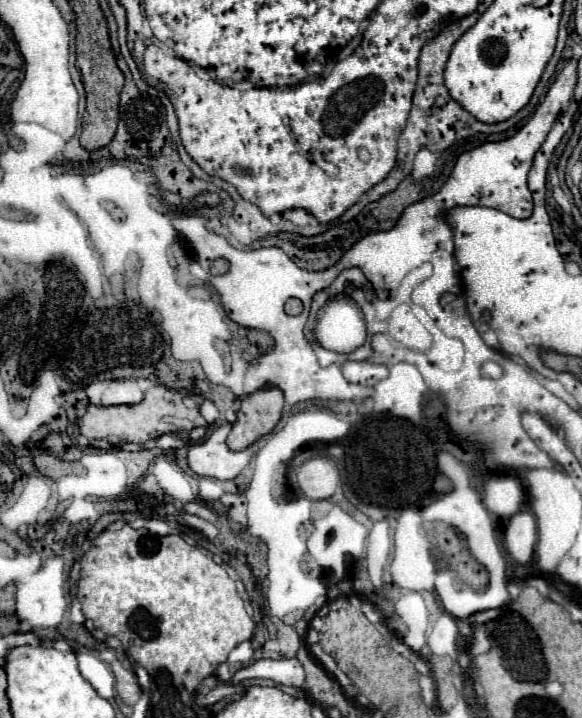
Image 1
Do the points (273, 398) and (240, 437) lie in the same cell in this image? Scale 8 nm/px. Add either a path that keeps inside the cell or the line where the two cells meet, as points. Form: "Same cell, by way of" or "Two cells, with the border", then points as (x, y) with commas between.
Same cell, by way of (251, 409), (244, 426), (238, 434)

